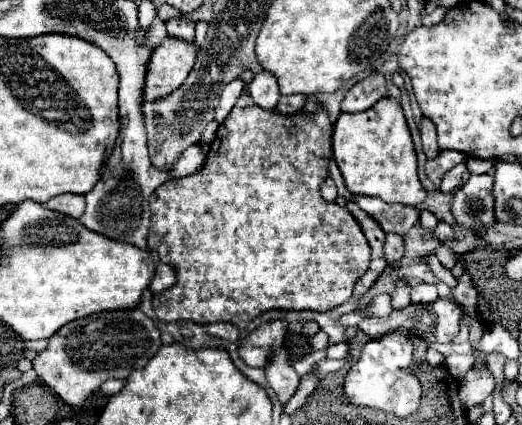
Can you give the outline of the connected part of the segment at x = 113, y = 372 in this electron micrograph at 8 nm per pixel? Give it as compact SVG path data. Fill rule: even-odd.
M141 309L93 313L63 325L49 339L49 347L35 355L33 371L63 399L63 403L79 407L103 381L125 379L131 371L141 369L159 347L159 329Z

